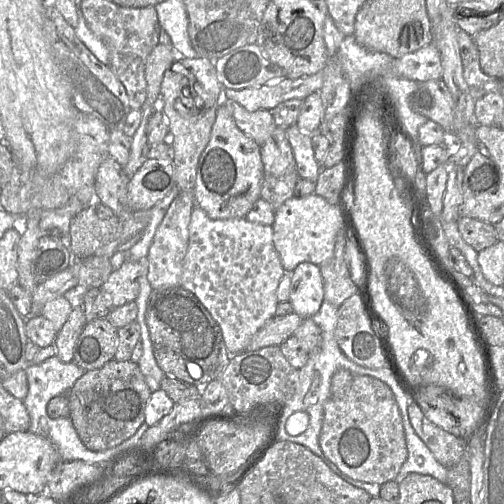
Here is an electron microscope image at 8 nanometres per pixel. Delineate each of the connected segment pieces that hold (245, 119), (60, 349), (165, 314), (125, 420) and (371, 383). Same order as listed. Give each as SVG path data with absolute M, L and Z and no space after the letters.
M233 100L226 103L232 109L237 126L261 147L277 126L272 112L264 109L248 111Z
M74 305L68 320L58 332L53 344L59 360L64 363L74 360L75 346L86 324L82 306Z
M182 286L153 289L145 313L156 361L163 372L197 387L222 379L231 356L222 330L199 298Z
M115 358L102 368L86 371L67 393L69 401L69 417L84 446L91 451L113 451L108 457L119 457L129 450L136 452L143 434L149 426L144 426L137 434L135 432L145 422L145 409L151 397L151 390L139 367L132 361L117 361Z
M353 376L349 392L343 398L332 396L325 402L319 443L325 456L349 477L376 484L395 480L408 451L402 417L394 393L383 381L368 376Z

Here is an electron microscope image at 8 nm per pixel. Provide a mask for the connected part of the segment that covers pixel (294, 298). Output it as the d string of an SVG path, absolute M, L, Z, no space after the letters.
M302 262L292 271L289 301L293 311L303 319L319 311L324 301L324 286L318 265Z

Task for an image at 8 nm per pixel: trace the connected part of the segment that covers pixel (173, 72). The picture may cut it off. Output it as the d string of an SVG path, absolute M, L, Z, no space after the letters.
M184 58L175 61L163 77L161 94L169 135L173 136L175 183L180 192L194 190L201 154L209 143L217 109L223 101L223 87L215 62L207 58Z

